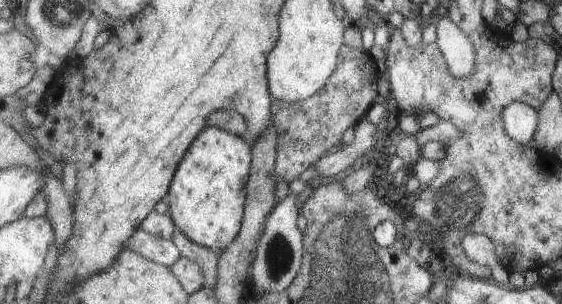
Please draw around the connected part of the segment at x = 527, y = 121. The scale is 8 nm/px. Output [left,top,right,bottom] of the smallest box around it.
[504,102,538,144]

